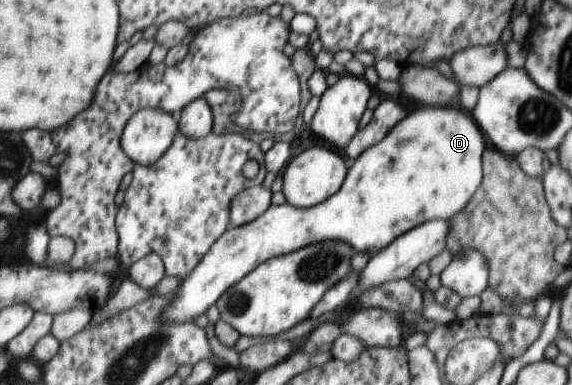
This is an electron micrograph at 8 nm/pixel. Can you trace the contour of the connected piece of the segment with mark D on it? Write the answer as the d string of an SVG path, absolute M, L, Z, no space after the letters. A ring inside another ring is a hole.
M423 106L406 113L378 144L367 148L348 168L346 179L340 189L324 203L312 208L298 208L292 204L272 206L256 221L242 227L229 227L228 231L214 244L211 251L200 261L176 289L174 303L162 313L162 323L190 323L204 315L212 305L228 293L238 281L254 272L256 267L272 258L288 255L309 245L322 241L342 241L355 252L368 253L370 257L390 245L398 236L409 229L432 220L445 221L464 209L472 193L480 183L480 155L484 141L472 119L456 108L446 106Z

